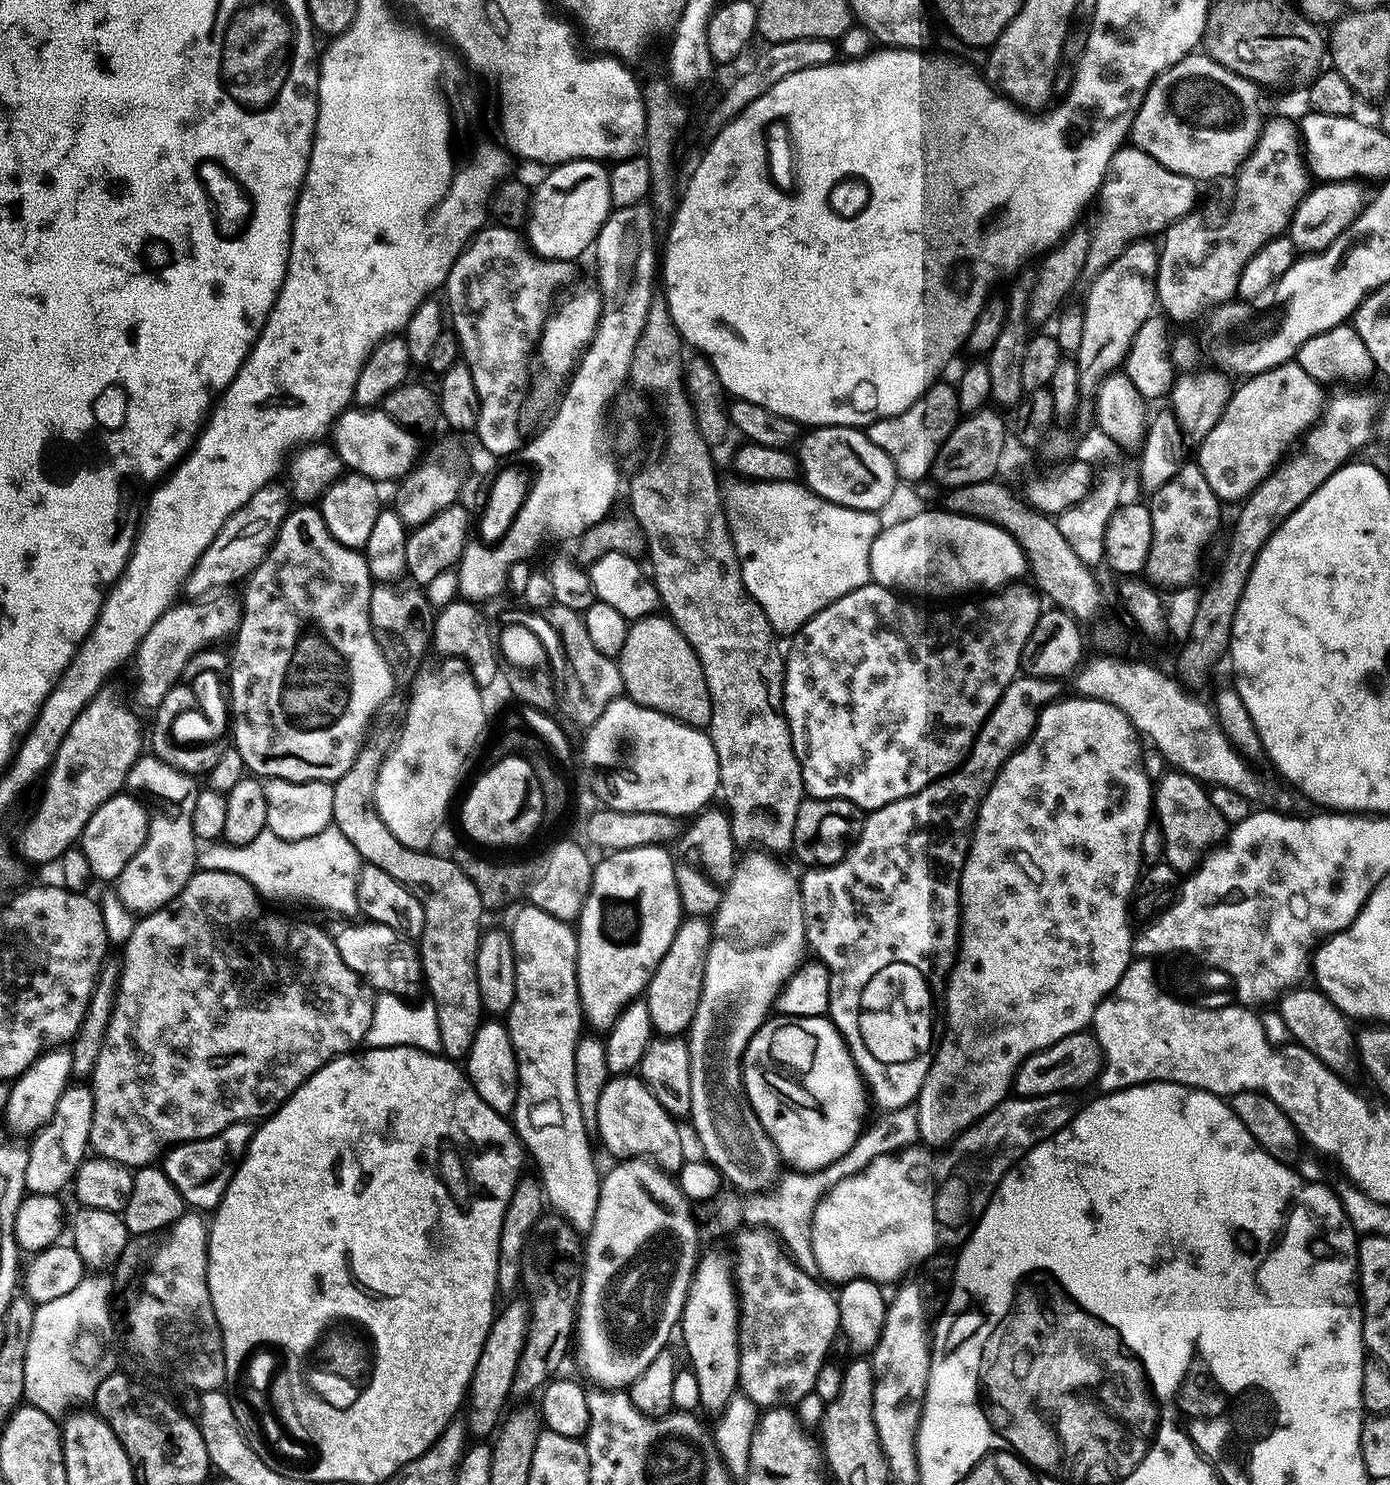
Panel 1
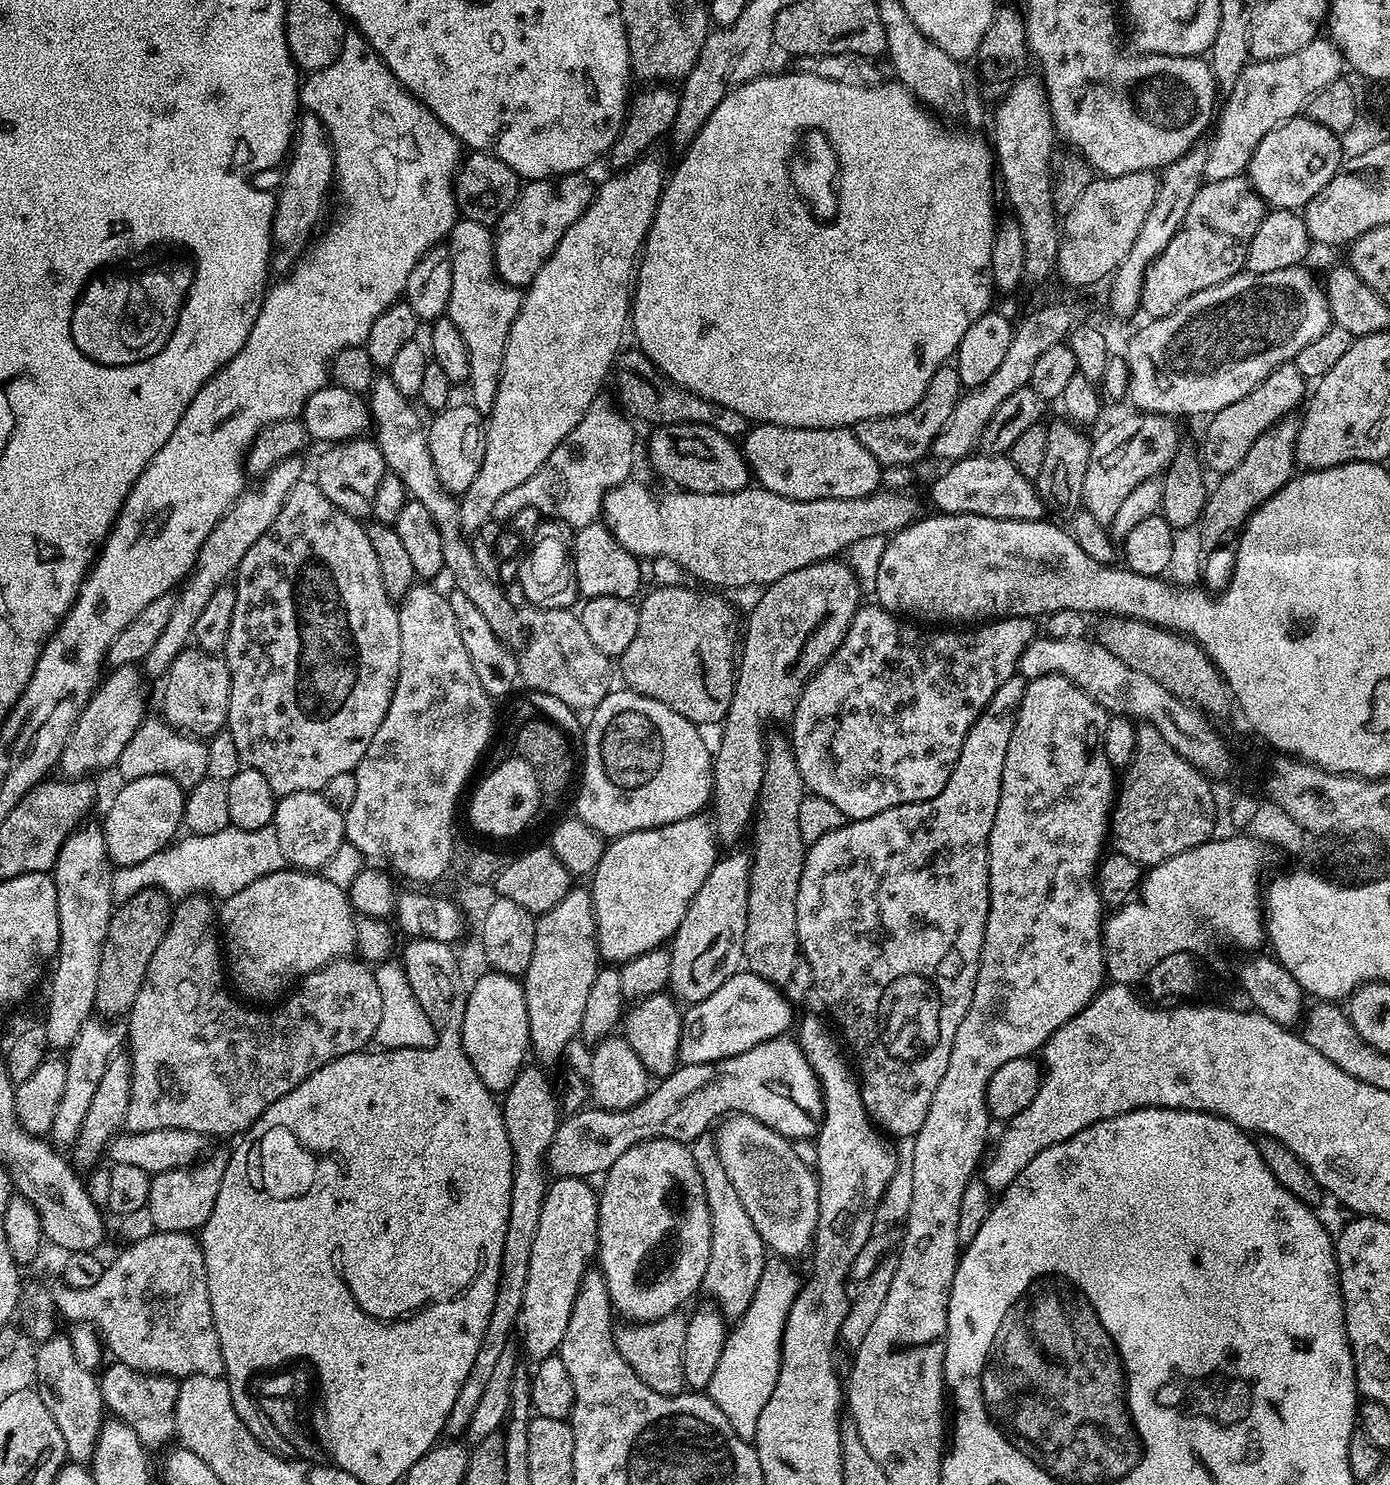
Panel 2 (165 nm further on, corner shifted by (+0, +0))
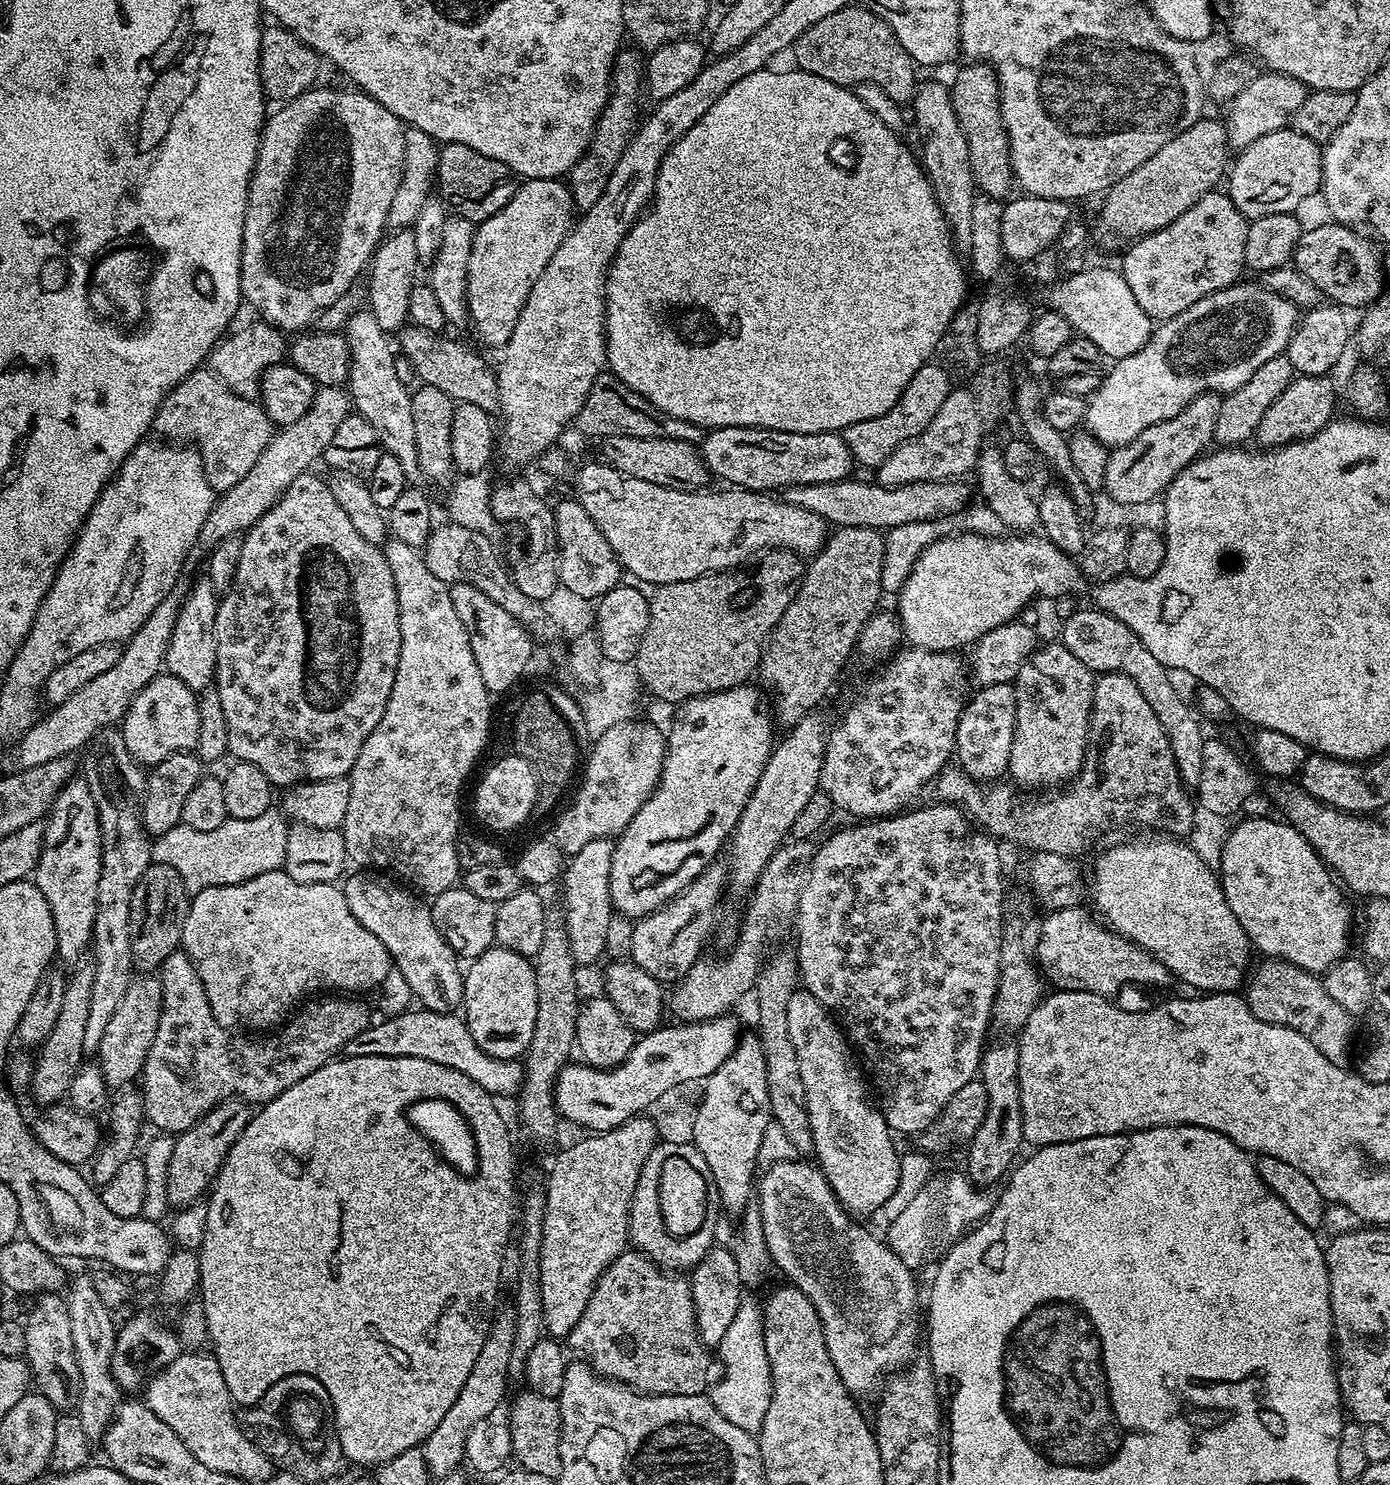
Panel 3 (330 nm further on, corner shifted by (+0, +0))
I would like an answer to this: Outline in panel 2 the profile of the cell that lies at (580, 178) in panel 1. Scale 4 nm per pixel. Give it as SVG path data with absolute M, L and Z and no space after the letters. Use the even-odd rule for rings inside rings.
M569 174L559 178L534 180L525 183L515 204L494 228L494 255L496 275L505 284L523 289L542 270L544 261L558 246L562 234L586 211L592 203L594 184L584 174Z

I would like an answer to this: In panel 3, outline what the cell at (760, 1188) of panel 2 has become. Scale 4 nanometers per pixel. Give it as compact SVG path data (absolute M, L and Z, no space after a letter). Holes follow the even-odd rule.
M795 1158L790 1160L779 1160L774 1164L767 1165L766 1173L761 1175L758 1180L758 1209L761 1212L762 1230L765 1232L766 1246L769 1248L771 1263L781 1268L789 1276L791 1287L802 1290L806 1298L810 1298L813 1306L816 1308L822 1326L824 1327L824 1337L826 1338L826 1348L830 1358L834 1362L834 1368L838 1370L838 1376L846 1386L846 1390L857 1398L863 1398L873 1392L881 1391L882 1385L888 1377L907 1368L913 1360L917 1359L918 1352L916 1347L922 1344L922 1292L916 1289L916 1280L913 1269L908 1268L898 1254L894 1252L883 1239L872 1232L867 1232L863 1228L859 1219L853 1218L845 1208L840 1204L840 1199L832 1192L828 1185L828 1179L820 1171L815 1163L803 1164L803 1159Z

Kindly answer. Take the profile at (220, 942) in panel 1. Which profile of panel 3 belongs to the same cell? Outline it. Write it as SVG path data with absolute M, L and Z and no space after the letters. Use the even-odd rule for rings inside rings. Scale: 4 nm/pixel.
M177 950L170 954L170 958L166 958L166 962L160 965L158 975L160 985L164 988L162 1014L158 1018L158 1034L154 1034L154 1046L150 1046L150 1054L144 1063L142 1091L147 1123L160 1128L156 1130L164 1134L185 1132L223 1100L239 1098L252 1106L267 1104L278 1094L290 1090L294 1082L302 1082L306 1074L314 1074L314 1070L337 1059L343 1053L346 1042L350 1042L350 1038L358 1038L358 1034L362 1034L362 1030L366 1030L370 1023L368 1008L360 1001L363 999L348 994L324 994L309 999L283 1027L273 1031L276 1032L273 1036L260 1034L257 1040L251 1040L248 1037L251 1035L237 1034L233 1029L224 1028L218 1018L214 1018L206 990L202 986L202 978L198 978L194 962L184 951Z

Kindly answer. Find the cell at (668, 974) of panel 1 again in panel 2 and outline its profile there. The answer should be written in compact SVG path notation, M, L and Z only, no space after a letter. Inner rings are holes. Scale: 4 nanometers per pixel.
M740 850L729 851L732 852L729 856L721 855L717 859L706 882L698 886L698 894L694 894L670 941L670 988L688 1006L702 1002L702 998L710 998L710 994L741 971L745 963L746 906L752 857L747 851L736 851Z

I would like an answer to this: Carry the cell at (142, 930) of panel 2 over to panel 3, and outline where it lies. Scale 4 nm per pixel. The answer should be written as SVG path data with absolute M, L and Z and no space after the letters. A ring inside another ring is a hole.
M151 863L148 869L138 878L138 886L134 886L134 894L130 898L130 930L133 932L132 937L132 967L144 974L152 974L159 969L160 965L166 962L166 958L170 958L170 954L174 954L180 947L182 938L182 930L186 922L186 914L188 913L188 906L190 903L190 893L188 888L182 882L182 878L178 874L178 870L174 870L174 866L166 866L165 864Z

